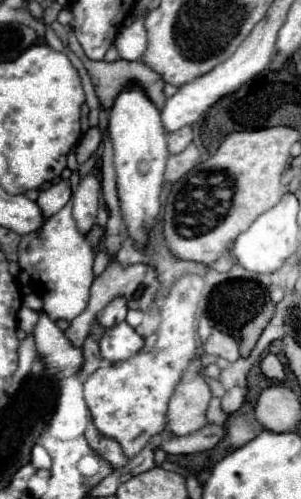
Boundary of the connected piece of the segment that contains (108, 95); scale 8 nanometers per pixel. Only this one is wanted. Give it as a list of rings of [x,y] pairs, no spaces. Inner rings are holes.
[[[72,32],[68,34],[68,38],[70,38],[68,48],[84,62],[84,66],[86,66],[90,78],[92,78],[92,84],[94,84],[94,88],[96,88],[96,96],[98,96],[102,108],[112,108],[116,96],[118,96],[122,90],[130,88],[132,84],[134,84],[134,86],[140,86],[140,88],[146,92],[146,96],[154,102],[154,106],[156,106],[158,110],[164,106],[164,102],[166,102],[166,96],[164,96],[164,92],[162,92],[164,80],[162,80],[154,70],[150,70],[146,64],[142,64],[142,62],[128,62],[128,60],[116,60],[116,62],[104,62],[104,60],[102,60],[102,62],[94,62],[94,60],[90,60],[90,58],[84,54],[82,46],[78,44],[78,40],[76,40],[76,36],[74,36]]]

